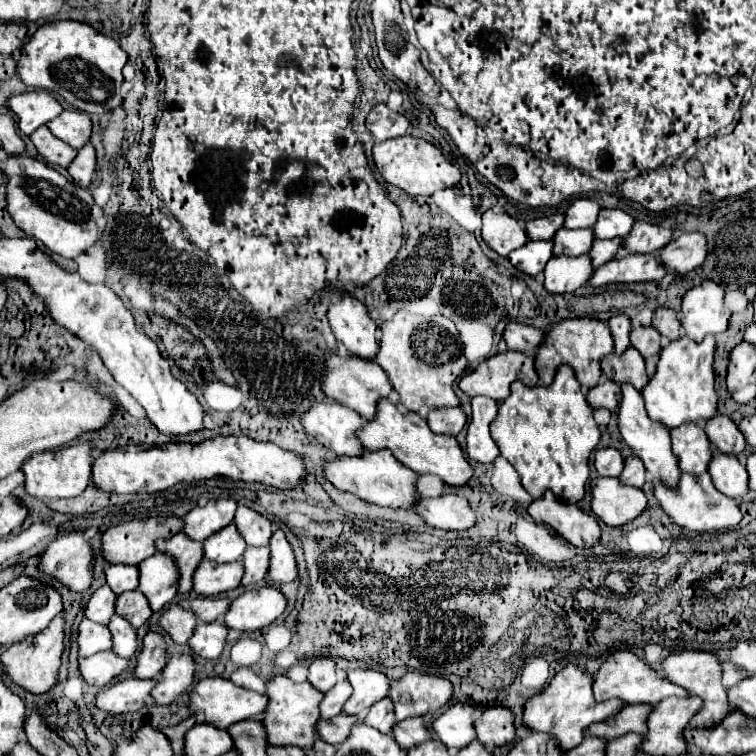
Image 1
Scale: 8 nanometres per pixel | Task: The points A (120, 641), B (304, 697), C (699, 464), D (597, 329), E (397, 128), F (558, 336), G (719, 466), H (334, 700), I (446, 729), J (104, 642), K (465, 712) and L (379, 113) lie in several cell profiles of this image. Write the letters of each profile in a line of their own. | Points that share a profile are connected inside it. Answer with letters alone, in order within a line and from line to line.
A
B
C
D F
E L
G
H
I K
J

